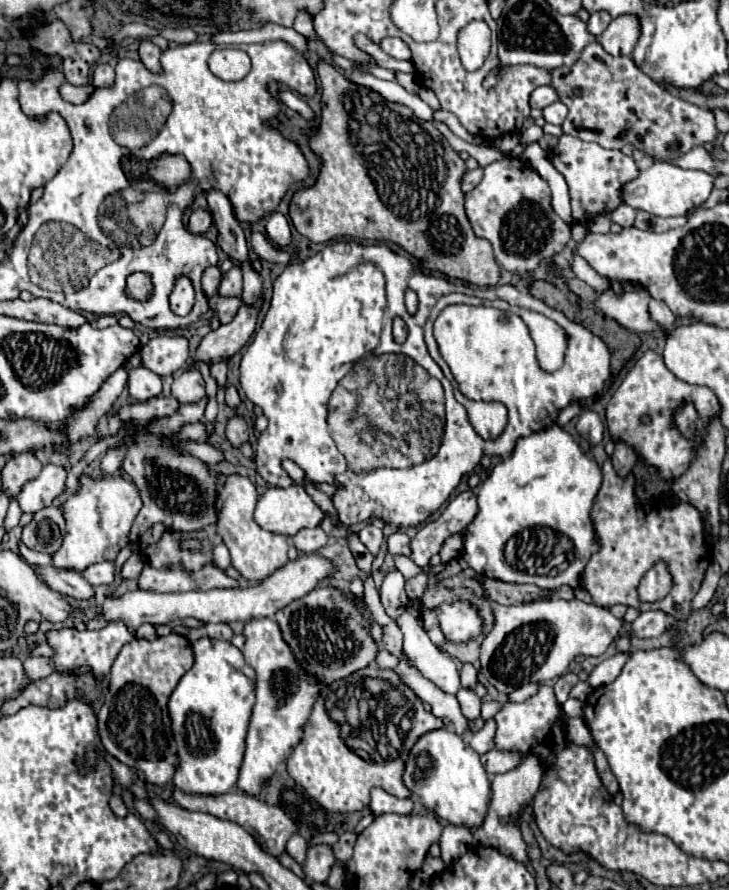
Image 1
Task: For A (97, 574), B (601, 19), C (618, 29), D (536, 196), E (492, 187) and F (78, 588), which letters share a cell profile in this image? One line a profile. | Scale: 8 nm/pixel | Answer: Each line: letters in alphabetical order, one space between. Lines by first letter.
A
B
C
D E
F

